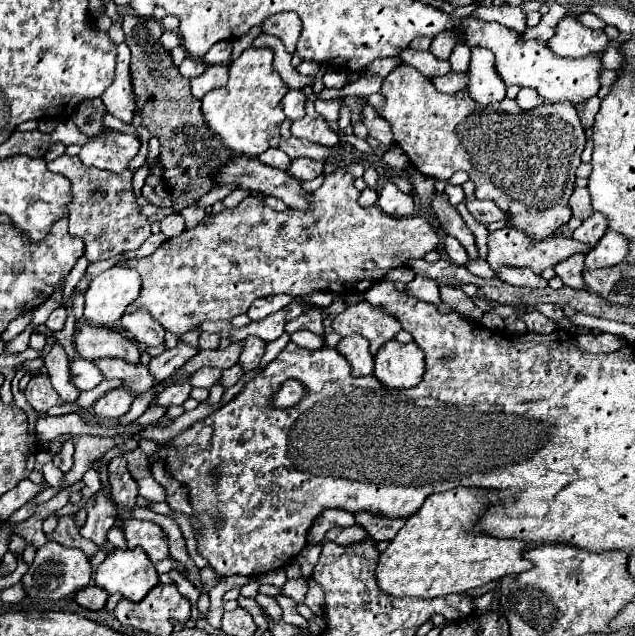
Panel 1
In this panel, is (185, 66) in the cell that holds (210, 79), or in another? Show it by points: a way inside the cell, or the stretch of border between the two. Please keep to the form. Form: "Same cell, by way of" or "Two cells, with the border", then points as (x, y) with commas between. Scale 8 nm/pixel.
Two cells, with the border (190, 80), (194, 77), (202, 75), (202, 73), (204, 73), (204, 71), (206, 70), (207, 66)

